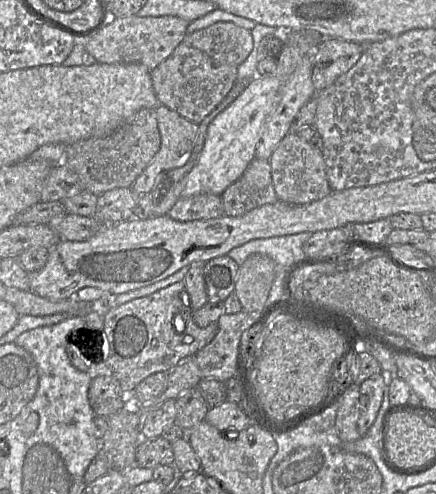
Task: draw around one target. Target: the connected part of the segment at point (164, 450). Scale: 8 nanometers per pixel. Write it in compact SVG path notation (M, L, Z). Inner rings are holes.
M163 437L141 439L136 449L136 465L154 469L162 465L174 465L172 445Z

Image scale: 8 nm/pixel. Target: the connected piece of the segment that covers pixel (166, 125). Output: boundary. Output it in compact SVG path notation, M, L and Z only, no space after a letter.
M158 105L156 110L160 148L132 184L131 189L137 196L151 192L162 172L188 162L198 131L198 124L182 117L167 106Z

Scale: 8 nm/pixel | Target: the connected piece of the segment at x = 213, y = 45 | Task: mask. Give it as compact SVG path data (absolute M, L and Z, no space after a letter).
M216 22L185 35L184 41L215 61L238 67L253 49L251 31L232 22Z

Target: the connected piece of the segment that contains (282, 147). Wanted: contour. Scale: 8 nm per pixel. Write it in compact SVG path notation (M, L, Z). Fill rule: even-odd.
M292 131L280 141L269 162L273 186L280 201L289 204L306 204L322 199L331 192L322 152Z

